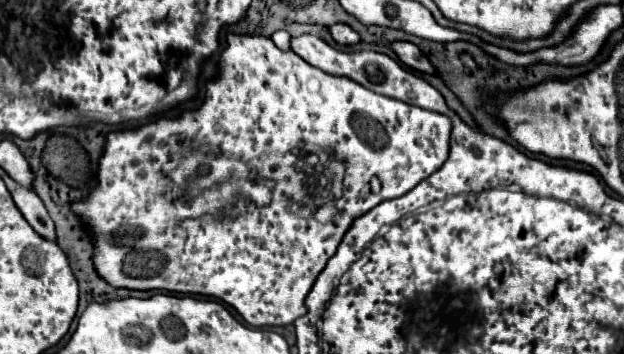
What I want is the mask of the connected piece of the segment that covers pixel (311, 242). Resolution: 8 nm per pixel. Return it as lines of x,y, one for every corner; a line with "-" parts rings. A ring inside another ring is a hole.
228,34
228,46
226,50
222,52
220,56
220,76
214,80
214,82
208,82
206,86
206,98
204,98
204,104
194,110
194,112
188,112
184,116
176,119
162,118
156,122
156,124
148,124
148,126
142,126
140,130
122,130
122,132
112,132
108,136
108,142
106,142
106,148
104,148
104,154
100,158
100,168
98,168
98,186
96,190
92,192
92,196
84,202
76,202
72,206
74,212
80,212
80,216
88,222
88,226
92,228
94,236
96,236
96,250
94,250
94,262
96,262
96,270
98,274
110,282
112,286
116,288
130,288
130,290
150,290
150,288
156,288
156,290
166,290
166,292
180,292
180,294
200,294
200,296
212,296
212,298
218,298
218,300
224,300
226,304
234,306
238,310
238,314
250,324
250,326
256,326
256,328
262,328
262,326
286,326
286,324
292,324
296,318
304,316
306,314
306,308
304,308
304,298
306,294
310,292
310,288
314,286
318,274
324,270
328,258
334,256
342,236
346,234
346,230
350,228
350,224
366,214
370,208
374,208
376,204
384,202
384,200
390,200
390,198
398,198
398,196
404,196
406,192
410,192
418,182
422,182
424,178
428,178
430,174
434,174
436,170
442,168
442,164
448,160
448,154
450,154
450,132
452,132
452,120
444,114
438,114
438,112
430,112
430,110
422,110
418,106
410,106
402,100
394,100
394,98
384,98
380,94
374,94
370,90
366,90
364,86
352,82
350,78
342,78
342,76
332,76
332,74
326,74
310,64
306,64
300,56
296,56
292,50
288,52
282,52
280,48
276,48
276,44
270,40
270,38
264,38
264,36
236,36
236,34
-
304,144
320,144
320,146
332,146
338,156
344,158
344,166
346,166
346,176
344,176
344,188
342,188
342,198
338,198
338,216
334,216
332,222
328,224
318,224
318,222
310,222
310,218
298,218
294,212
288,212
286,210
286,192
284,190
278,190
278,198
284,196
284,202
282,204
272,204
270,202
270,192
272,192
272,186
274,182
284,182
286,180
286,156
292,154
292,156
298,156
300,150
304,148
-
198,146
206,146
206,150
202,152
204,156
212,158
216,156
214,148
220,148
222,156
226,158
232,158
232,160
240,160
244,162
244,166
248,168
248,174
252,180
272,180
272,182
248,182
244,180
244,192
248,196
246,198
240,198
234,202
234,218
222,218
222,220
216,220
212,214
202,214
200,218
184,218
178,214
176,206
174,206
174,200
184,200
184,192
180,190
180,186
176,186
174,182
168,180
168,170
174,170
178,164
172,164
172,154
178,152
178,148
186,148
186,152
190,154
198,154
200,148
-
378,178
380,180
380,190
374,190
372,188
372,180

